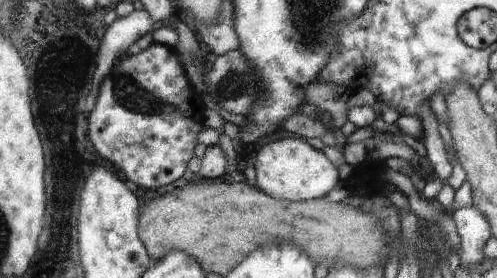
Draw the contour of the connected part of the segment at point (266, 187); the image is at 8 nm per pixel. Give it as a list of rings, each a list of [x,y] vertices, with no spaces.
[[[282,137],[270,141],[250,158],[256,171],[256,177],[251,183],[276,199],[301,202],[314,197],[326,197],[326,193],[338,183],[338,171],[328,161],[328,157],[322,150],[316,151],[314,147],[310,147],[308,141],[300,137]]]

